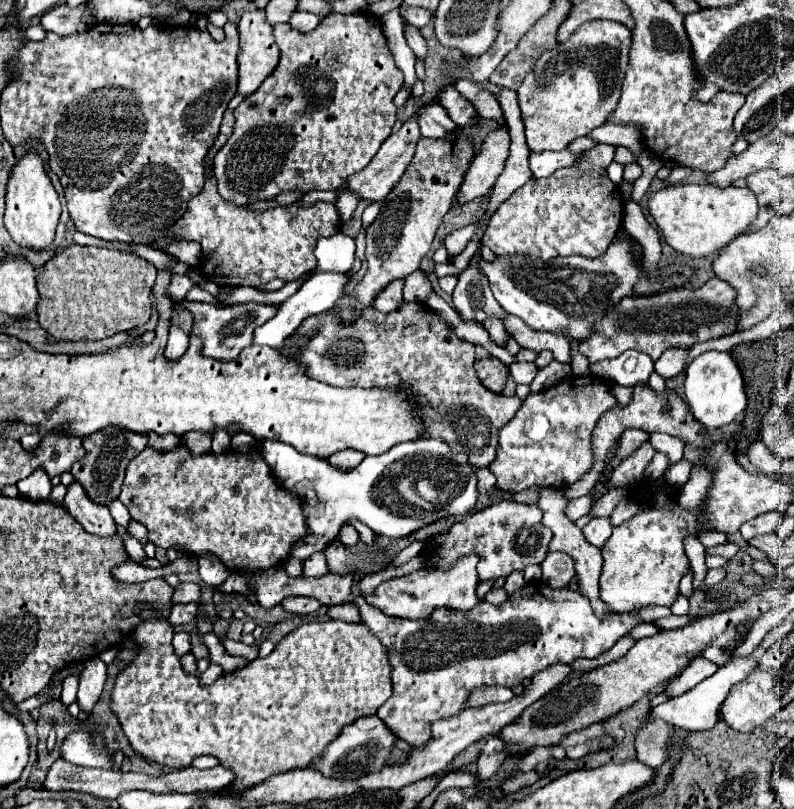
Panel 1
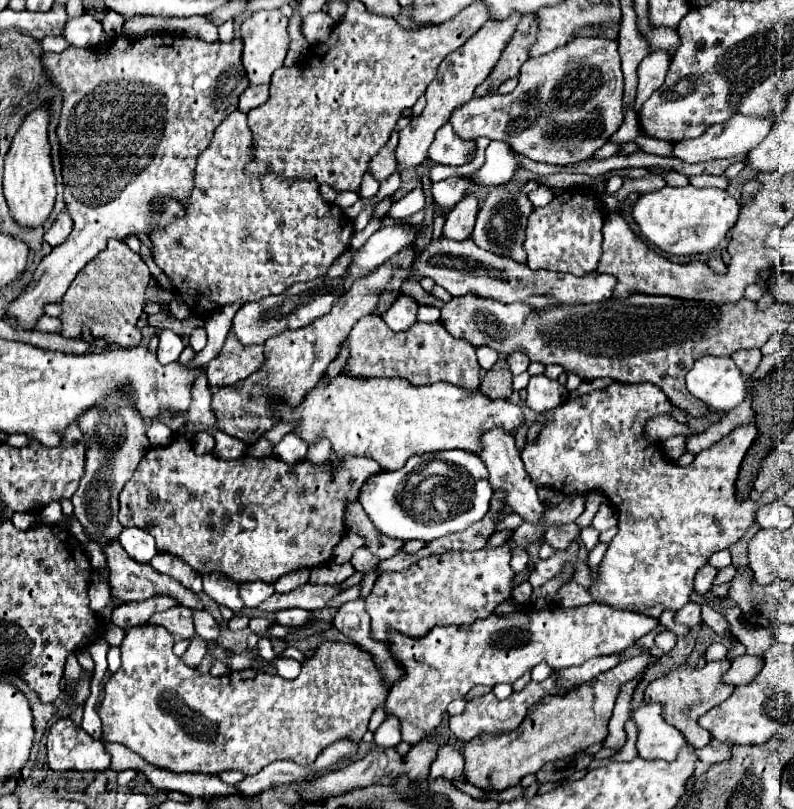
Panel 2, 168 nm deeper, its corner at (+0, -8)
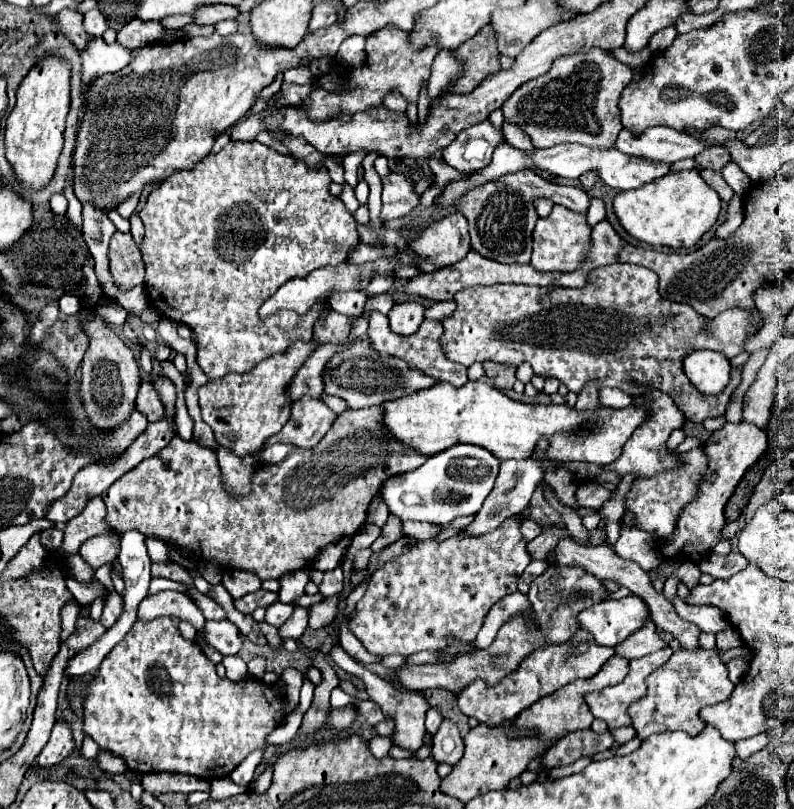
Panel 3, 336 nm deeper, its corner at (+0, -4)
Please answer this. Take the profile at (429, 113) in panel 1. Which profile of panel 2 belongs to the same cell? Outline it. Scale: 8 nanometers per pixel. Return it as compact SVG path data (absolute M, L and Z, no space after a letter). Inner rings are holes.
M450 124L436 132L436 138L428 150L428 158L442 166L462 166L470 156L476 154L474 140L462 140Z

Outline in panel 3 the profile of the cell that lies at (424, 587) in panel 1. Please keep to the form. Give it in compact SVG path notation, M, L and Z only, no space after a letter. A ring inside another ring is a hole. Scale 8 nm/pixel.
M512 516L504 524L500 524L494 532L482 536L452 536L444 542L420 542L410 552L392 558L382 568L374 572L370 578L368 590L364 598L356 604L356 618L350 620L350 630L364 644L370 654L386 656L386 654L402 654L410 656L422 650L438 650L444 648L446 636L454 634L458 640L472 642L482 628L482 620L486 618L492 604L500 598L516 592L516 584L530 564L530 556L526 552L526 540L520 534L520 522Z

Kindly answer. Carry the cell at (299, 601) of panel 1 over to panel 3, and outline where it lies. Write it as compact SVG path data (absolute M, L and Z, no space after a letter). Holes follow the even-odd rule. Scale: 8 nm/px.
M274 602L272 606L266 608L266 622L272 624L272 626L282 626L294 612L294 606L292 604L284 604L284 602Z

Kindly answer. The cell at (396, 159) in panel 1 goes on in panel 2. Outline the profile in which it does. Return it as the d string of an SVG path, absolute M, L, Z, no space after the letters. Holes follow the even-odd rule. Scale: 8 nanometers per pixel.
M516 14L516 16L510 16L504 22L488 20L486 24L482 24L482 28L464 46L460 46L456 52L448 54L442 60L436 78L426 88L426 108L424 108L424 112L420 116L412 118L410 124L404 130L400 130L400 134L398 134L400 140L398 140L398 148L396 148L396 160L398 160L400 168L420 166L428 158L428 148L430 148L436 132L450 120L452 112L456 108L460 108L460 104L466 104L474 96L474 88L492 72L492 66L500 58L500 52L504 50L504 44L514 34L516 24L518 24L520 18L522 16Z

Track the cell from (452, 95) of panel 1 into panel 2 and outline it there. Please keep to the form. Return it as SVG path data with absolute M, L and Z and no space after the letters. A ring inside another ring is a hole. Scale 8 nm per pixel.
M580 38L540 58L522 64L520 82L512 94L488 94L462 104L450 124L464 140L488 136L508 140L512 148L546 164L572 164L588 160L622 126L624 76L616 40Z

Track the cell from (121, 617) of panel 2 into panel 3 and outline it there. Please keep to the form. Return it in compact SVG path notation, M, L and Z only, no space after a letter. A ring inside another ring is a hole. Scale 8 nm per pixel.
M110 592L106 604L104 604L104 612L102 612L102 618L100 618L100 624L110 628L112 624L116 624L116 618L120 616L120 612L124 610L124 600L118 592Z

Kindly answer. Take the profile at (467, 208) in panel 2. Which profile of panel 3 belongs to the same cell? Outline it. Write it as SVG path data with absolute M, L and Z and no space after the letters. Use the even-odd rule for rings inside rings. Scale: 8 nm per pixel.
M460 210L448 214L444 220L432 224L418 240L410 242L420 256L426 256L422 272L434 272L436 268L454 264L470 252L468 222Z

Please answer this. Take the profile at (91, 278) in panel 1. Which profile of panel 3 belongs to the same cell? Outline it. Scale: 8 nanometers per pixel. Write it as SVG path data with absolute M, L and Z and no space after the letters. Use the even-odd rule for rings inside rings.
M116 232L108 250L110 274L120 290L130 290L144 284L144 260L130 234Z

